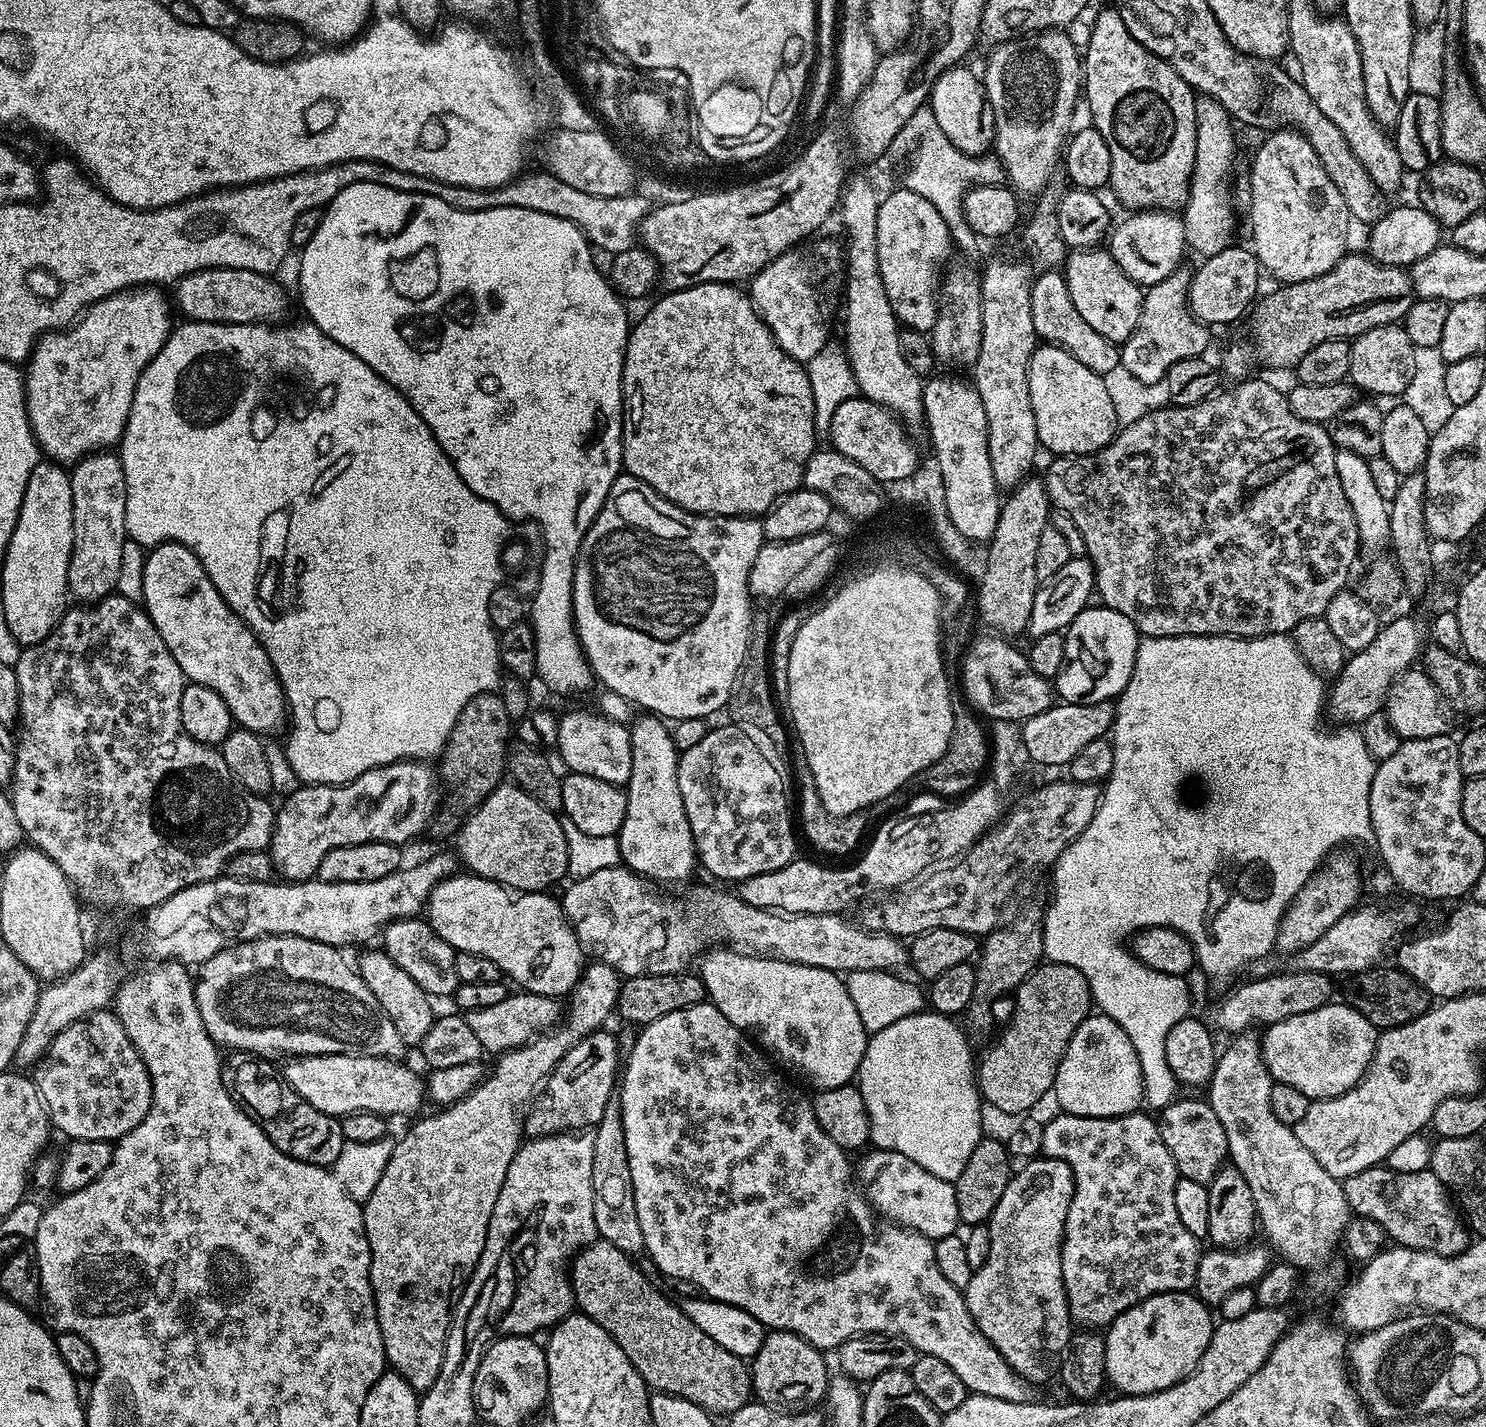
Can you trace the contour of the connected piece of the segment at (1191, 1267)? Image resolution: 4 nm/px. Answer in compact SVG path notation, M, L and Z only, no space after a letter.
M1137 1110L1128 1116L1111 1116L1110 1118L1094 1118L1093 1116L1075 1116L1064 1112L1052 1121L1047 1121L1042 1130L1042 1153L1045 1156L1066 1162L1074 1178L1074 1194L1070 1202L1070 1210L1066 1214L1064 1223L1064 1241L1060 1243L1062 1256L1062 1282L1068 1299L1068 1313L1077 1325L1088 1330L1100 1330L1112 1323L1126 1310L1140 1304L1146 1298L1157 1296L1163 1292L1187 1292L1196 1283L1198 1262L1202 1255L1201 1241L1186 1226L1182 1226L1178 1218L1178 1209L1174 1207L1174 1186L1178 1179L1176 1163L1170 1158L1170 1150L1166 1150L1166 1142L1162 1142L1159 1123L1148 1116L1143 1116L1143 1111Z

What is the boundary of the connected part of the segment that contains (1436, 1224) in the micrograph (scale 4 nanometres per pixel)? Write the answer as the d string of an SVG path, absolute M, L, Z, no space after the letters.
M1377 1166L1348 1176L1342 1183L1349 1209L1356 1216L1378 1222L1393 1245L1443 1256L1457 1256L1468 1249L1469 1229L1458 1215L1448 1189L1432 1171L1396 1173L1387 1166Z

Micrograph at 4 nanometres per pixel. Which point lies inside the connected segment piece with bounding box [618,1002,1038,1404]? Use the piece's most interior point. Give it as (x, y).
(739, 1192)

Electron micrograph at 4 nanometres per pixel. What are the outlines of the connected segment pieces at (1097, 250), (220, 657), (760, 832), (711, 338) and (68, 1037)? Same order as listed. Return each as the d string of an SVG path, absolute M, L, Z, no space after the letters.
M1103 247L1083 248L1080 251L1069 251L1062 265L1064 281L1070 290L1070 302L1110 342L1121 345L1134 334L1134 326L1138 326L1138 314L1142 310L1144 292L1141 285L1135 284L1126 274L1122 274L1122 266L1114 262L1111 252Z
M158 544L145 556L148 557L144 560L144 573L140 576L140 588L144 591L142 607L154 622L158 634L162 634L162 642L166 642L170 654L174 654L174 662L178 662L185 677L191 683L210 686L210 690L226 702L233 721L239 727L255 732L261 738L268 738L280 727L283 729L290 717L282 682L266 650L256 641L256 635L248 629L243 618L224 601L222 594L218 594L202 562L198 562L195 554L181 544Z
M713 727L702 742L679 753L678 790L682 794L682 806L686 806L686 818L690 822L696 855L702 868L720 880L739 882L770 870L782 870L782 866L789 864L797 855L797 833L794 831L793 813L792 816L788 813L784 772L771 760L773 757L766 751L765 740L747 736L741 728L727 727Z
M728 282L722 284L695 284L689 288L679 288L677 292L664 294L664 297L637 324L635 321L631 325L628 333L628 345L624 351L624 402L627 408L624 417L623 467L626 469L627 475L637 476L642 482L646 482L646 486L653 488L662 498L666 498L672 504L677 504L679 508L685 508L687 512L699 512L701 516L750 516L760 518L776 501L797 491L803 485L806 462L810 462L813 452L817 451L818 448L818 444L816 444L818 433L814 422L814 394L810 390L810 378L808 377L807 367L801 361L790 358L782 351L774 338L774 334L770 334L766 322L762 322L762 318L757 314L755 306L752 305L751 295L747 291L739 292L736 288L739 287L733 286Z
M115 1011L92 1012L78 1022L63 1028L50 1042L46 1054L31 1069L30 1077L48 1108L48 1118L57 1133L73 1140L121 1140L124 1133L134 1130L146 1118L152 1101L152 1079L130 1042Z

